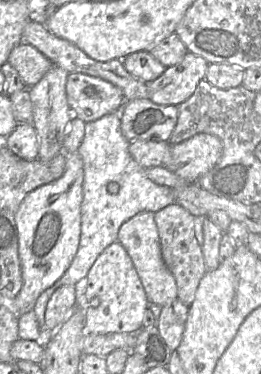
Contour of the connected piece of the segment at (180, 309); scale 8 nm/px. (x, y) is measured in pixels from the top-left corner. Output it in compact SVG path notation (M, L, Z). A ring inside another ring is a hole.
M178 298L162 307L156 326L171 351L176 351L182 340L188 311Z

